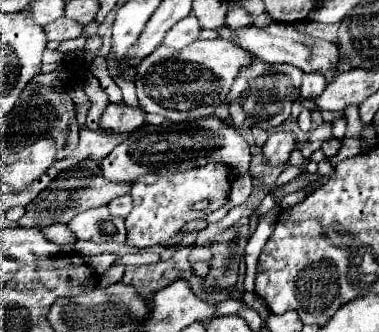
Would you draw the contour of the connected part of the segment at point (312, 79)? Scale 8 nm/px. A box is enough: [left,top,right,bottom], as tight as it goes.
[301,74,327,100]

